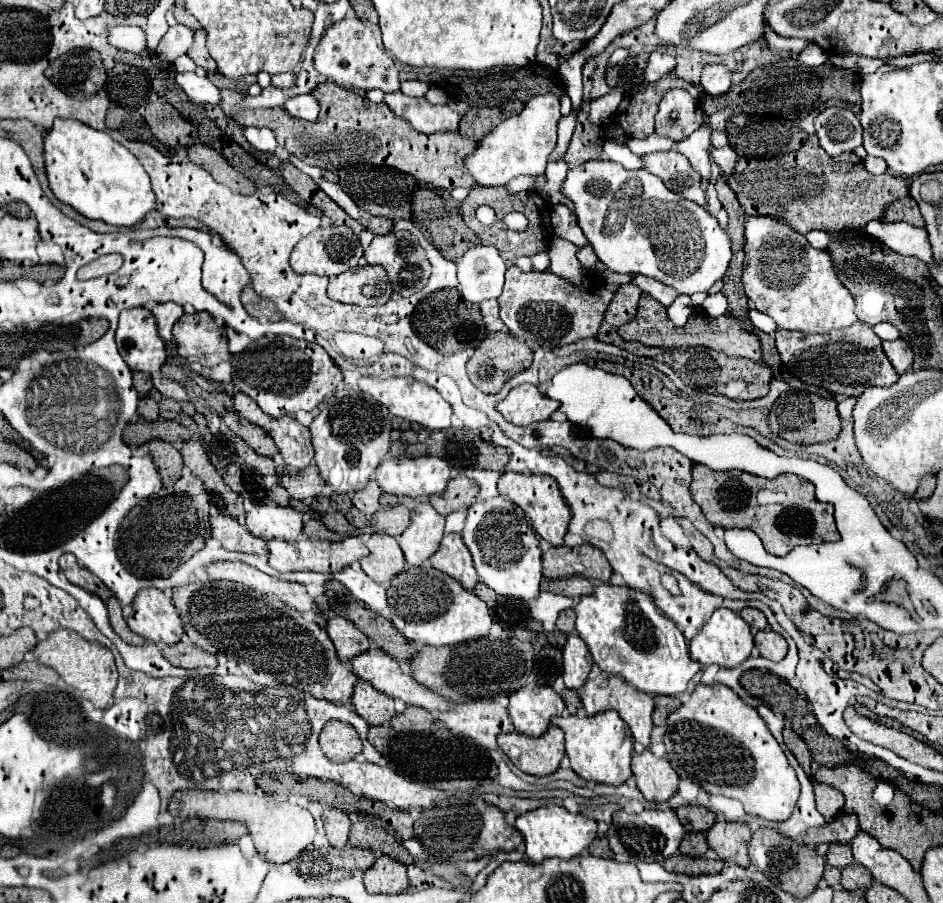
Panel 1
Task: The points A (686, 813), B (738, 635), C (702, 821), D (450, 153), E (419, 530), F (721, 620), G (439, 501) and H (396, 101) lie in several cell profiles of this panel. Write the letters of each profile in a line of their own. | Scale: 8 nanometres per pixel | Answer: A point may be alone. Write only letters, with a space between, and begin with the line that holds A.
A C
B F
D
E
G
H

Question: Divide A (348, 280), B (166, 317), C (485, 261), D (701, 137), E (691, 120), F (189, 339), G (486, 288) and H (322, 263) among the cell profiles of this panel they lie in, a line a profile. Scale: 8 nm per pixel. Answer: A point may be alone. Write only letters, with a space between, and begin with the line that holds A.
A
B
C G
D
E
F
H

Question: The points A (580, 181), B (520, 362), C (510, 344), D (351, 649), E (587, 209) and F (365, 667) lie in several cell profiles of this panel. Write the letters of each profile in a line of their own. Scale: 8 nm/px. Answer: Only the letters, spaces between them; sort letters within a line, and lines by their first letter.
A E
B C
D
F

